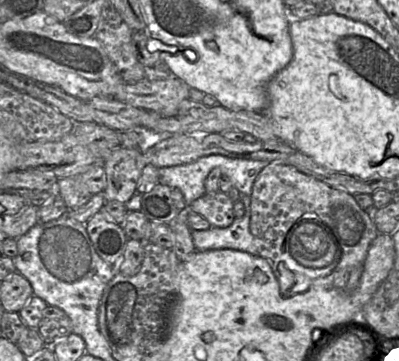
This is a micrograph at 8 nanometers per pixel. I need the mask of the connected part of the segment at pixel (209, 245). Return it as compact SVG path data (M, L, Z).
M241 193L245 214L236 218L227 228L211 227L207 230L192 230L192 238L197 251L233 249L258 255L258 249L250 232L251 199Z

